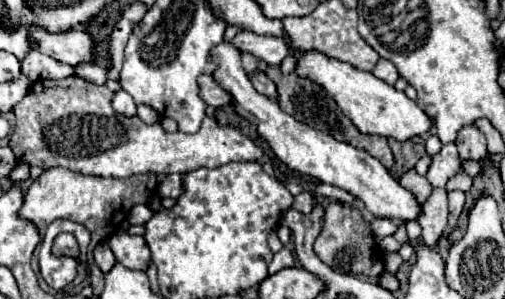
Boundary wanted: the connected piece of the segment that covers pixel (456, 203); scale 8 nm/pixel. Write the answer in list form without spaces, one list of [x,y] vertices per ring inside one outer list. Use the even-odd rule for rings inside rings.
[[[455,190],[455,192],[449,192],[449,226],[447,226],[447,230],[443,232],[441,240],[451,238],[453,230],[455,230],[455,226],[457,226],[457,220],[459,220],[459,216],[461,216],[463,204],[465,204],[465,192],[457,192],[457,190]]]

